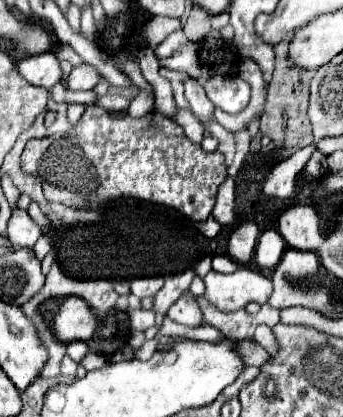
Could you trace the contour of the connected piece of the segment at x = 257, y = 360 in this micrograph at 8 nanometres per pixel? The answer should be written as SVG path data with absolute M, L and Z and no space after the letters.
M243 339L237 342L237 353L245 364L261 367L269 361L269 354L257 342L251 339Z

